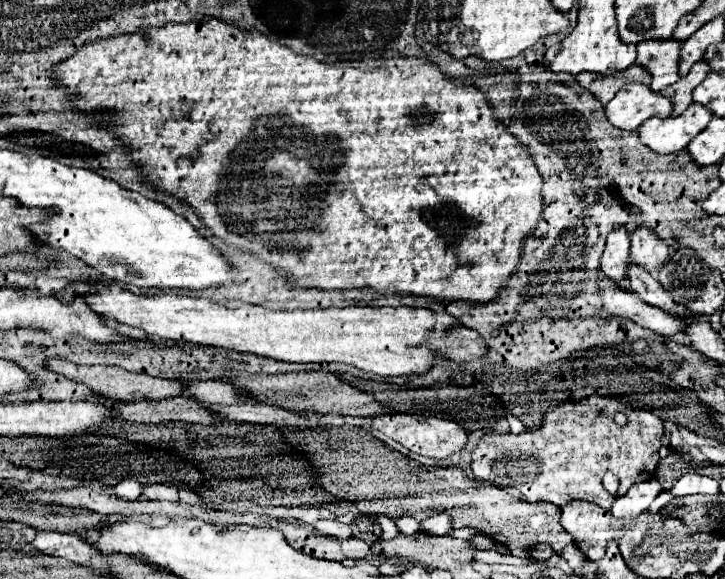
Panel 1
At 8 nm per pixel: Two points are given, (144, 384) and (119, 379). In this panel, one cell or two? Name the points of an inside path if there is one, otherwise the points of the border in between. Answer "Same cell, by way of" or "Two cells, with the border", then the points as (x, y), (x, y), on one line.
Same cell, by way of (131, 386)

